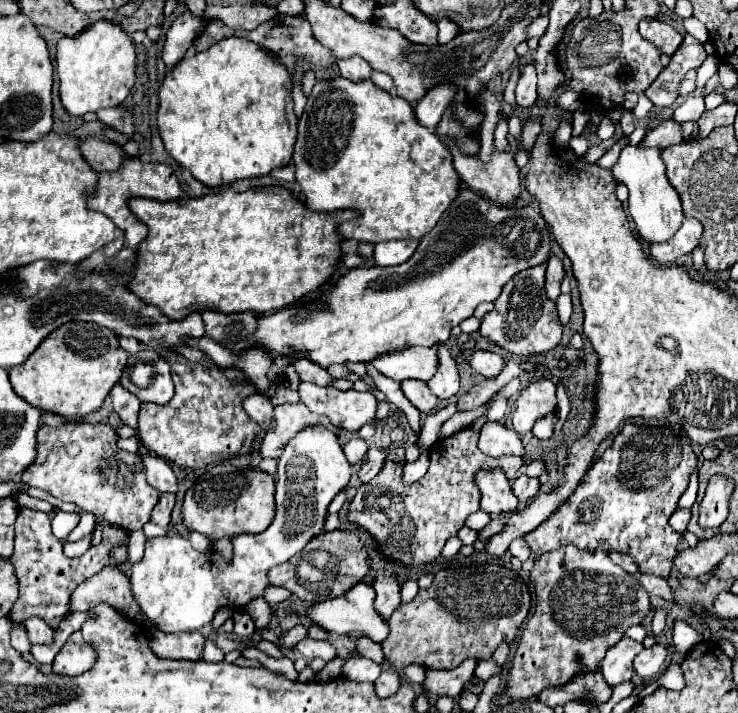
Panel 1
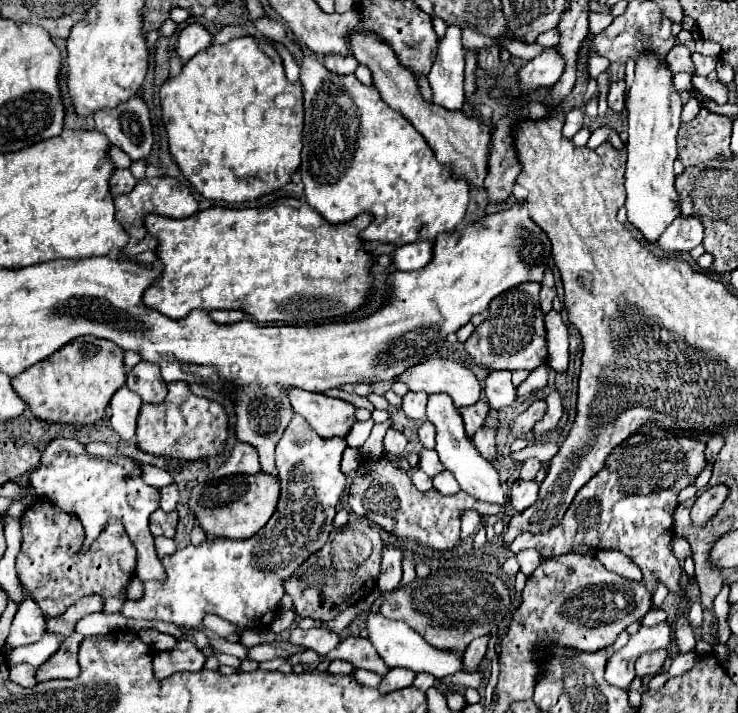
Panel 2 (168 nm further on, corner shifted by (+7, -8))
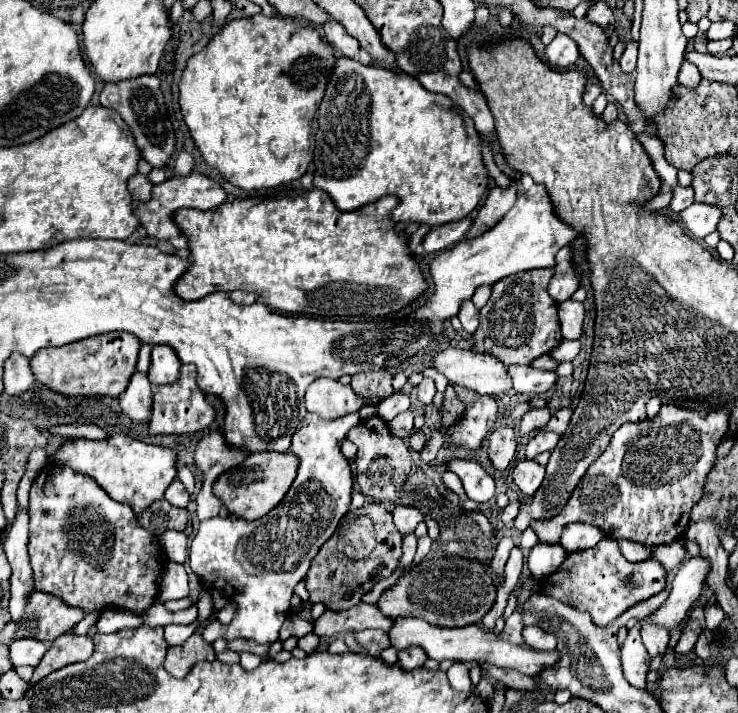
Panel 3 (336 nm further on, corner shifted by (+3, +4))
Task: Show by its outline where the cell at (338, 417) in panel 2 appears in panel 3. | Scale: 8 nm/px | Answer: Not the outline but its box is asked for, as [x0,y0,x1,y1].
[306,378,364,420]

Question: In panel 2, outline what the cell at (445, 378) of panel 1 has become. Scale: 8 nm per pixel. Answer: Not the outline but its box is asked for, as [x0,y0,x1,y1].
[426,394,508,506]

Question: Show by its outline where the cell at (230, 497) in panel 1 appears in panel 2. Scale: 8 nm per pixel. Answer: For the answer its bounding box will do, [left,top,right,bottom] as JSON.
[188,472,280,538]

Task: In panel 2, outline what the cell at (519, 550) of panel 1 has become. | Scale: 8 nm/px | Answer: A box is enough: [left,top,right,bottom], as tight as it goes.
[516,550,542,576]

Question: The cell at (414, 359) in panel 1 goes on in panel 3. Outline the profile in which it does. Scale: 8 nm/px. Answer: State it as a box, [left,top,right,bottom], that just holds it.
[434,348,512,396]

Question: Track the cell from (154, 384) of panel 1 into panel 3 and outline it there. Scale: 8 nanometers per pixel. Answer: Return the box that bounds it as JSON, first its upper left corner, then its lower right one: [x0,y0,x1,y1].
[148,344,182,386]

